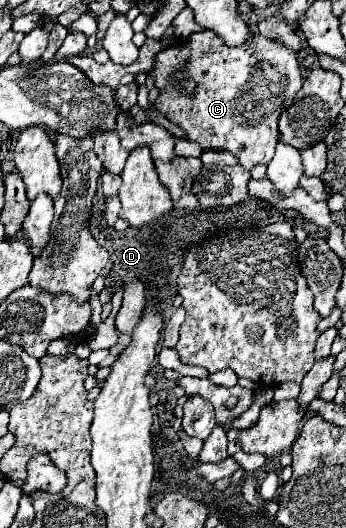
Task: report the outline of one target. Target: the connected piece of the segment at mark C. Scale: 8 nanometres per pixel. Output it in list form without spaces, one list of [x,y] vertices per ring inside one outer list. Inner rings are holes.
[[[203,30],[187,38],[181,38],[181,42],[159,52],[155,68],[161,68],[161,72],[159,70],[151,72],[155,76],[155,86],[159,88],[159,98],[153,104],[153,110],[157,114],[163,114],[169,122],[177,124],[187,134],[189,140],[201,146],[201,150],[231,152],[233,156],[239,158],[239,166],[243,166],[245,170],[251,170],[257,164],[269,164],[269,160],[273,158],[275,146],[279,142],[277,122],[279,122],[281,108],[285,100],[295,96],[295,92],[301,88],[301,82],[303,82],[297,56],[291,50],[259,34],[253,36],[249,46],[229,48],[215,36],[215,32]],[[185,80],[195,82],[193,94],[183,94]]]

